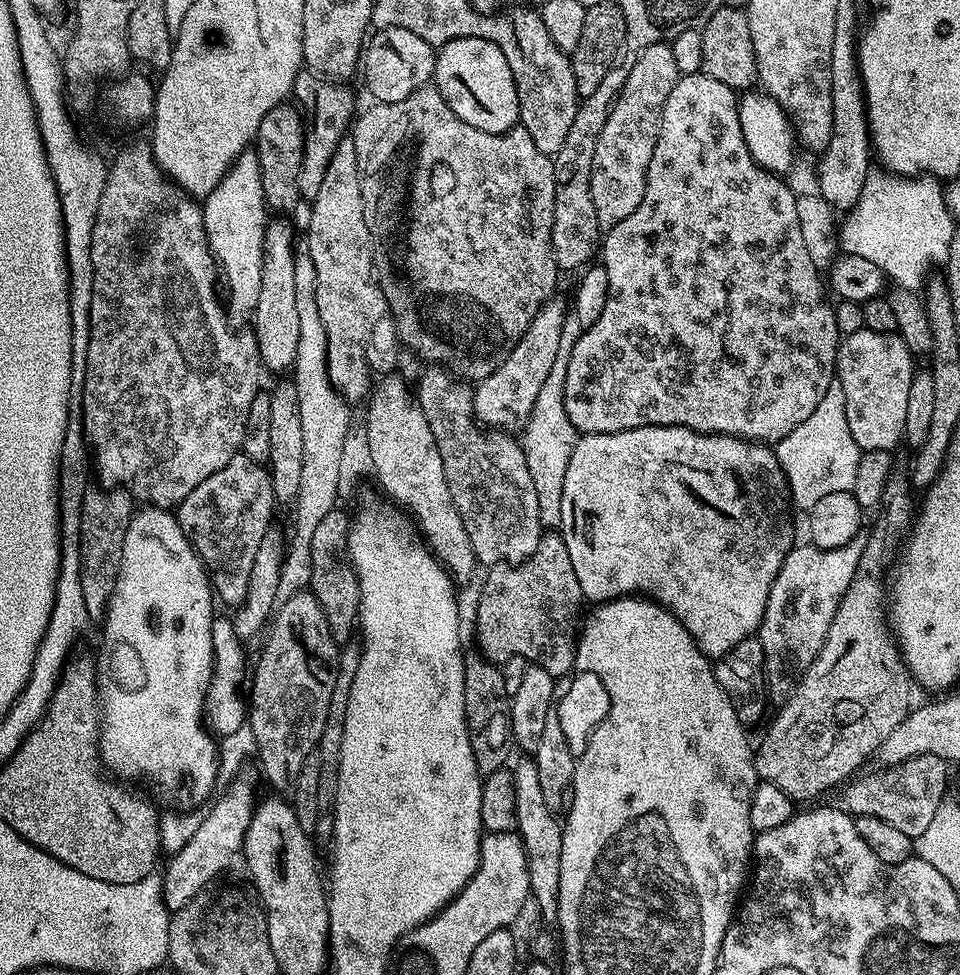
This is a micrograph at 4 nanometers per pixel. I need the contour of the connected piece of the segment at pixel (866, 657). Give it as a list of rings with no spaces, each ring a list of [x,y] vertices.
[[[892,471],[886,482],[882,507],[879,509],[884,520],[878,521],[872,528],[872,537],[867,537],[852,585],[846,590],[834,614],[834,622],[830,622],[830,630],[826,630],[826,642],[822,642],[818,658],[810,662],[808,669],[796,681],[796,689],[779,705],[777,712],[780,713],[773,718],[768,733],[760,740],[760,745],[755,745],[757,777],[765,784],[778,786],[793,802],[812,800],[831,788],[839,789],[845,781],[855,777],[863,769],[860,767],[871,756],[873,759],[877,755],[882,742],[890,738],[890,733],[906,719],[913,707],[914,681],[904,665],[900,645],[896,642],[886,615],[886,581],[890,576],[890,565],[914,522],[914,508],[912,512],[912,500],[908,497],[908,492],[910,493],[909,473]]]

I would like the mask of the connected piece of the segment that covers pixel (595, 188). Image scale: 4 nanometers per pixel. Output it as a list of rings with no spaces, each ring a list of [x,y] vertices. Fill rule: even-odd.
[[[671,43],[650,46],[639,52],[633,60],[636,61],[628,68],[628,77],[606,118],[606,124],[602,126],[602,134],[598,134],[598,150],[594,150],[592,159],[590,198],[594,198],[594,214],[598,214],[601,233],[609,232],[614,226],[618,226],[618,222],[622,222],[622,218],[630,218],[630,214],[638,210],[638,202],[642,202],[642,194],[646,190],[646,170],[650,166],[650,158],[658,142],[664,103],[666,98],[670,98],[670,90],[674,90],[681,77],[678,65],[674,62]]]

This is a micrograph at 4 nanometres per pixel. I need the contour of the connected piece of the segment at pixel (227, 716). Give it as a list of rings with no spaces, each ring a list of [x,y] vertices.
[[[213,615],[210,642],[214,648],[214,666],[204,703],[204,722],[209,733],[221,738],[246,724],[249,707],[246,699],[246,677],[250,672],[250,664],[244,661],[245,641],[240,639],[227,615]]]

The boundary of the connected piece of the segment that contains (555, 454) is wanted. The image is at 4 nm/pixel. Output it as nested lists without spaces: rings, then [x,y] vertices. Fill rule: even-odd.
[[[574,318],[564,321],[562,342],[554,358],[554,370],[550,370],[550,378],[542,382],[538,402],[534,402],[534,410],[530,414],[528,425],[522,429],[526,466],[530,466],[530,478],[534,482],[534,490],[538,490],[540,522],[548,530],[556,530],[560,527],[562,482],[566,482],[566,466],[570,466],[570,454],[574,454],[574,446],[578,439],[576,428],[566,414],[564,391],[566,390],[566,366],[570,366],[570,350],[574,350],[574,342],[578,342],[581,331],[579,322]]]

